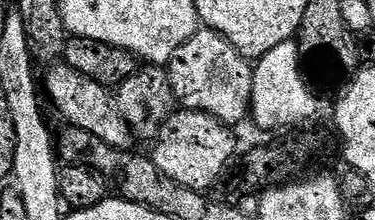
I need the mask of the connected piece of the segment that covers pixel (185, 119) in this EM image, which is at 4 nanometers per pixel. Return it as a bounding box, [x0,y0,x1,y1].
[152,108,234,191]

